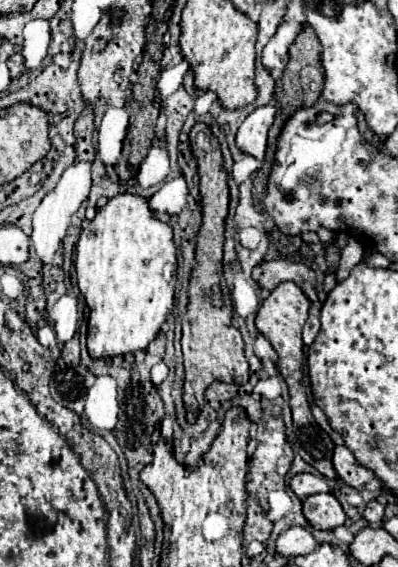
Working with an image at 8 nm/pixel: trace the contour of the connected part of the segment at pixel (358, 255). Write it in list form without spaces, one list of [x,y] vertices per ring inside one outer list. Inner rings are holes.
[[[354,236],[348,238],[348,244],[346,244],[346,246],[342,248],[342,252],[340,252],[340,266],[338,266],[336,278],[342,282],[342,280],[350,274],[350,270],[352,270],[356,264],[362,262],[362,258],[364,258],[364,248],[362,248],[362,244],[360,244],[358,240],[354,240]]]

